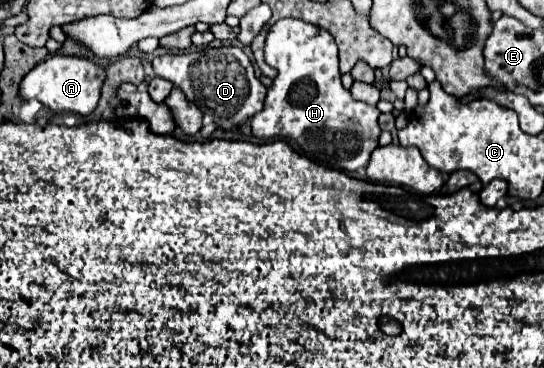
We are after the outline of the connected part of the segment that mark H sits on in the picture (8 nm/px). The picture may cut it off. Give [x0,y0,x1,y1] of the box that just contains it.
[252,18,382,172]

